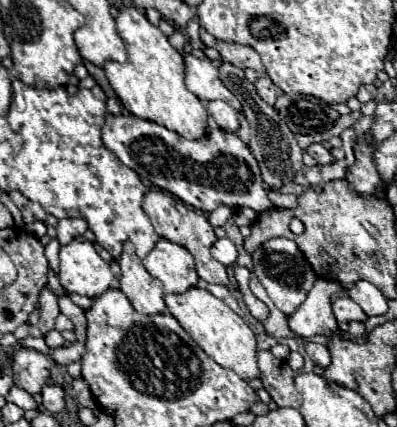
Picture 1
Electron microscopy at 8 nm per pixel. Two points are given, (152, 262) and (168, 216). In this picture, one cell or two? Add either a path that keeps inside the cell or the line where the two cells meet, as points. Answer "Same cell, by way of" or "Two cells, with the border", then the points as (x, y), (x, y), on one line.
Two cells, with the border (161, 239), (184, 246), (192, 254), (199, 279)

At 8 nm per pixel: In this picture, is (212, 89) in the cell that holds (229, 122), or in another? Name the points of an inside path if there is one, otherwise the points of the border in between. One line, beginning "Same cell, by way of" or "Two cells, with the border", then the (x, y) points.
Two cells, with the border (204, 104), (210, 102), (210, 100), (223, 100), (224, 102), (227, 102), (230, 106), (232, 106), (234, 110), (237, 110), (239, 112)

